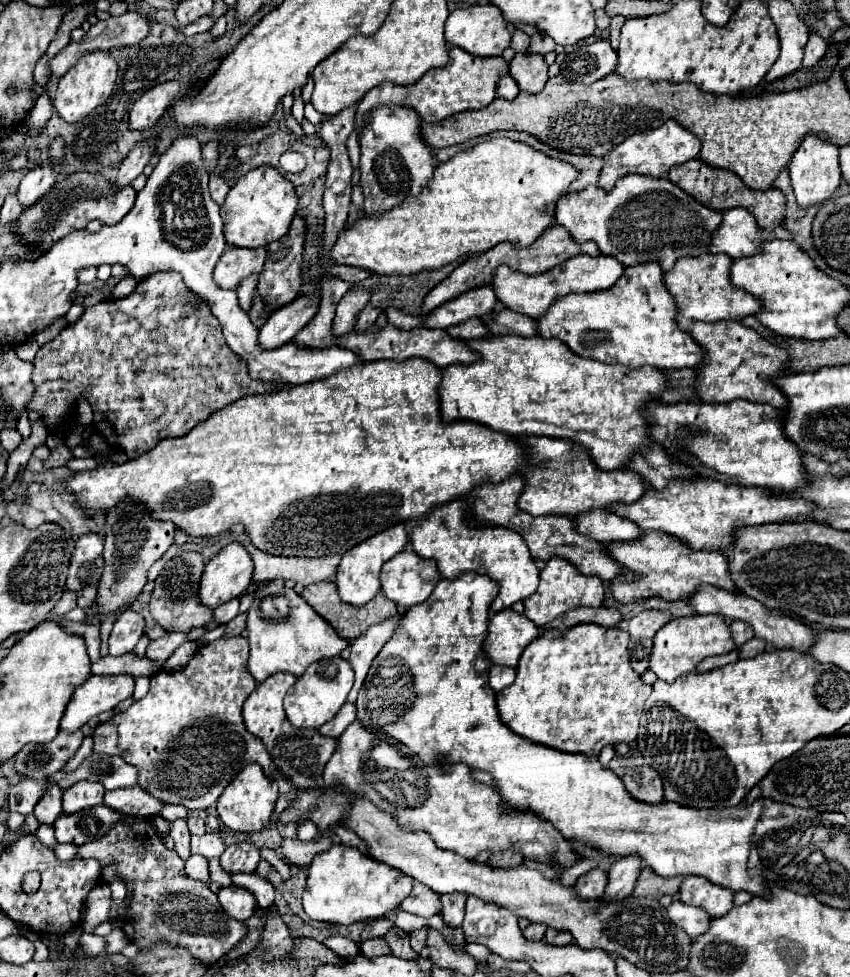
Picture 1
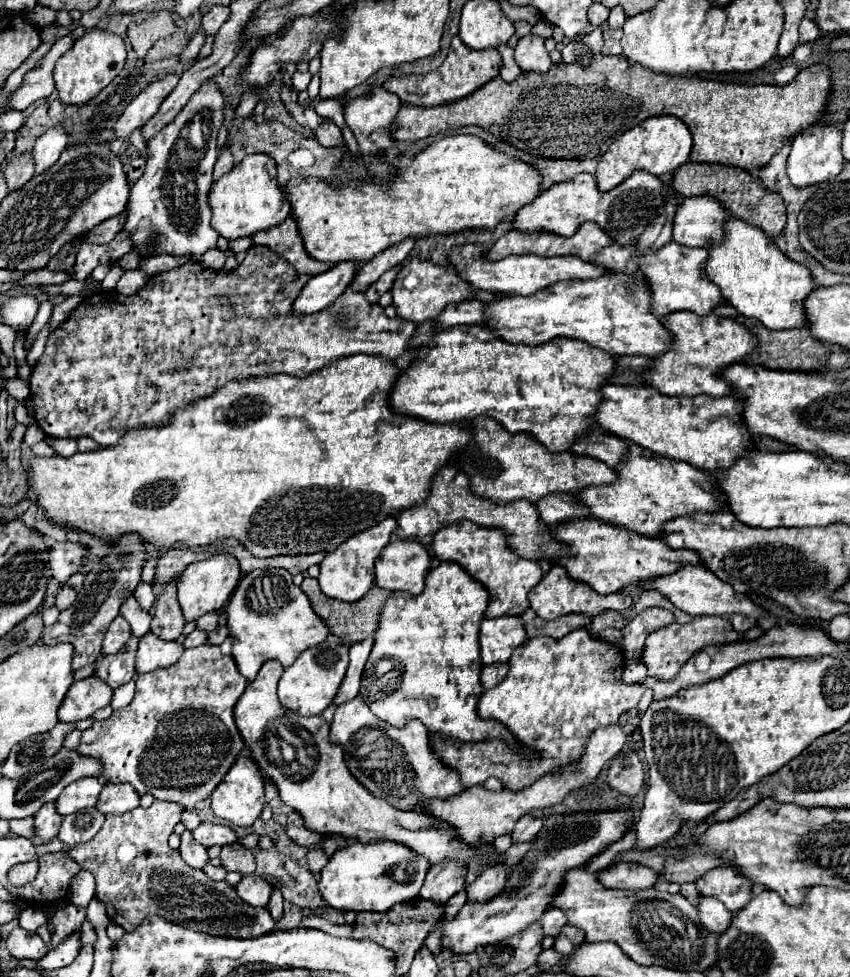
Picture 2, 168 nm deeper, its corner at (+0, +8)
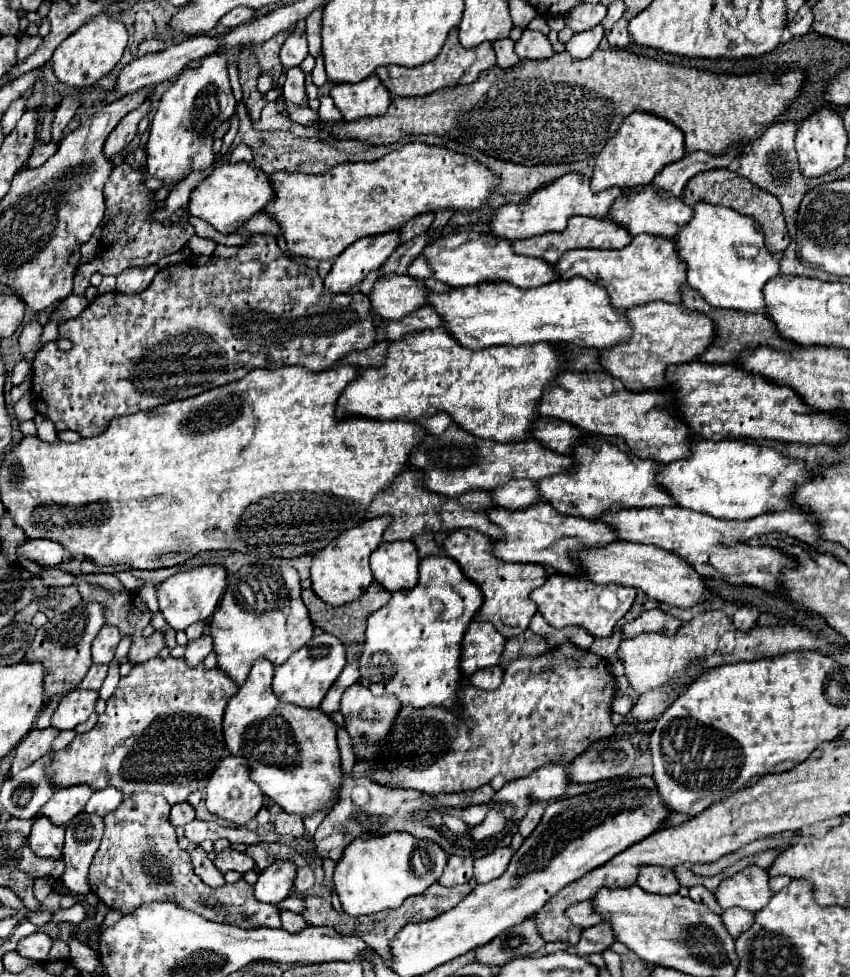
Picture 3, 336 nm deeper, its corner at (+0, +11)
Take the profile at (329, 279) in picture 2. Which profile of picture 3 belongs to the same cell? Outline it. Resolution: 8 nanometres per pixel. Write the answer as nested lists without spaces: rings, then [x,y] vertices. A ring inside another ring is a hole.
[[[399,229],[355,241],[335,259],[331,273],[325,279],[325,287],[333,293],[345,293],[351,287],[357,287],[369,271],[377,271],[389,255],[401,245]]]

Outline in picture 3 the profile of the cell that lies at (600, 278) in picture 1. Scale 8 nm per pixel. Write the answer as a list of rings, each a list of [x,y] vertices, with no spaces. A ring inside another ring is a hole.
[[[453,233],[435,239],[421,251],[421,255],[417,255],[409,263],[407,273],[409,277],[415,277],[419,281],[431,277],[449,287],[467,287],[483,281],[507,281],[519,289],[531,289],[557,279],[553,265],[549,265],[547,261],[517,255],[509,247],[509,241],[497,237],[493,239],[491,235],[483,233]]]

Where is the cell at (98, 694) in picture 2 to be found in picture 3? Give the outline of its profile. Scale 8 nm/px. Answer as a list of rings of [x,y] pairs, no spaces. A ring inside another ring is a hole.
[[[75,689],[73,693],[65,695],[51,719],[51,727],[55,729],[75,729],[79,723],[87,721],[87,717],[95,711],[95,701],[99,693]]]

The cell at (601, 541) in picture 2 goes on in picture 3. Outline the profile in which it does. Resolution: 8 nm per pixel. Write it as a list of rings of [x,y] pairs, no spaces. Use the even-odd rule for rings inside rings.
[[[535,501],[535,505],[529,505],[529,509],[521,509],[521,511],[493,507],[489,511],[489,521],[493,521],[493,525],[497,525],[503,531],[501,537],[493,539],[493,545],[491,545],[491,553],[495,557],[501,557],[503,561],[515,561],[515,563],[549,565],[557,573],[577,575],[577,577],[583,577],[583,575],[577,571],[575,563],[569,561],[571,551],[579,553],[585,549],[597,549],[619,539],[617,533],[613,533],[601,521],[589,521],[583,517],[555,513],[555,509],[547,501]]]

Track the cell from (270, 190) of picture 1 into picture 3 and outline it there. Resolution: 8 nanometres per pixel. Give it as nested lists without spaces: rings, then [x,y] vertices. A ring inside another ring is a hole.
[[[225,163],[215,167],[213,173],[191,191],[189,213],[211,223],[221,233],[233,233],[233,229],[241,227],[243,221],[259,213],[271,199],[273,189],[265,173],[253,169],[249,163]]]

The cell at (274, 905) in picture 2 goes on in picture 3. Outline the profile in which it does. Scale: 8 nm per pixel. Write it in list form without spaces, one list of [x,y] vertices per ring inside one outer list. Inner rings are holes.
[[[281,911],[281,921],[283,921],[283,929],[287,929],[289,933],[299,933],[307,927],[305,919],[297,913],[291,913],[291,911]]]

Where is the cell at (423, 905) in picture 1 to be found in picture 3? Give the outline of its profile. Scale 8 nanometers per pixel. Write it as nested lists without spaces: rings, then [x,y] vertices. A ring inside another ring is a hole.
[[[451,855],[439,883],[443,887],[455,887],[455,885],[467,883],[471,877],[473,877],[473,857]]]

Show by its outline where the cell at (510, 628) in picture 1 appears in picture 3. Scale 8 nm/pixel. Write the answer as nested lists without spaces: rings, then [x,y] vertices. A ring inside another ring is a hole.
[[[473,621],[463,637],[461,675],[471,677],[475,671],[499,663],[505,639],[487,621]]]

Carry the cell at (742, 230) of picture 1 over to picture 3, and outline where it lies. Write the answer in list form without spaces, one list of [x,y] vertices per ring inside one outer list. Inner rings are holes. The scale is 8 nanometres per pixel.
[[[649,185],[649,187],[637,189],[635,193],[617,197],[609,209],[609,219],[623,225],[633,237],[647,233],[647,235],[659,235],[659,237],[671,239],[671,237],[675,237],[675,233],[681,227],[685,227],[685,223],[689,223],[691,211],[693,209],[689,205],[685,205],[679,197],[657,191],[657,189],[653,189],[653,185]]]

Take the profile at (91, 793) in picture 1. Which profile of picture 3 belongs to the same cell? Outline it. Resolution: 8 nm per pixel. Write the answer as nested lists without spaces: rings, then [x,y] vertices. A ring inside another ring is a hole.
[[[77,785],[77,787],[69,787],[69,789],[59,789],[59,791],[37,811],[37,817],[33,817],[33,821],[39,819],[39,817],[47,817],[53,825],[67,825],[77,813],[83,811],[83,807],[85,807],[85,803],[89,801],[91,793],[93,793],[93,789],[89,789],[89,787],[85,787],[85,785]]]

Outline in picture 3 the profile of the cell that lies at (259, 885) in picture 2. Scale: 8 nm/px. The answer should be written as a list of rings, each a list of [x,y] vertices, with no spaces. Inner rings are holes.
[[[275,861],[265,871],[259,873],[259,879],[253,887],[255,897],[263,903],[277,905],[285,897],[289,897],[295,875],[297,875],[297,867],[293,861]]]

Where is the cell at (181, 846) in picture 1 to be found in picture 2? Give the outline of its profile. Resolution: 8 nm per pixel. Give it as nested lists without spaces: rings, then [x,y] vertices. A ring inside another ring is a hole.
[[[185,830],[185,832],[181,834],[179,852],[181,852],[181,858],[183,858],[189,866],[193,866],[193,868],[203,868],[203,864],[207,862],[207,850],[193,840],[193,836],[191,836],[189,830]]]

